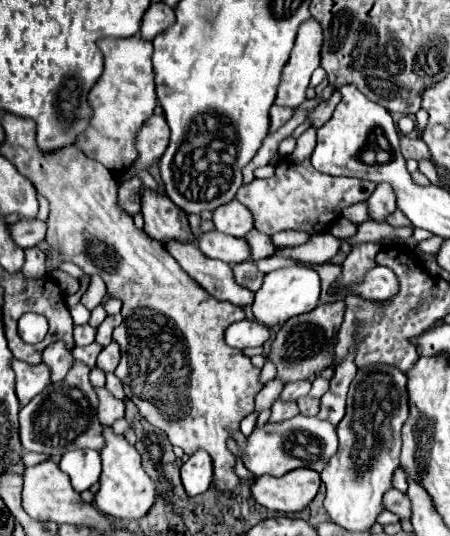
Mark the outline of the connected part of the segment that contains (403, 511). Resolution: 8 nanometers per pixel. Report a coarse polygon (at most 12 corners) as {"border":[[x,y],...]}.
{"border":[[393,488],[383,500],[385,510],[411,520],[411,500]]}

